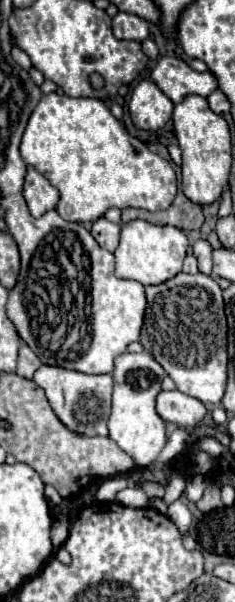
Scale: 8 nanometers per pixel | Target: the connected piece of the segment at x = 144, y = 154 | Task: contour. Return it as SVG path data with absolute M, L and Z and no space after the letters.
M55 92L43 94L23 132L21 158L59 190L61 198L57 212L61 218L71 222L95 222L109 208L133 206L151 212L165 210L171 206L177 194L177 176L173 166L165 158L149 152L141 140L133 138L125 128L121 128L121 122L97 98L69 98Z

